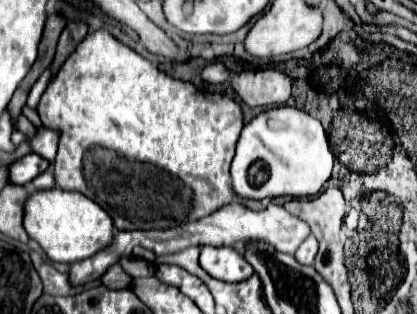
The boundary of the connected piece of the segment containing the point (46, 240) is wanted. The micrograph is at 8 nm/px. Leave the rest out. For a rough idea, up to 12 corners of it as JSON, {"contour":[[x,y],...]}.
{"contour":[[60,188],[30,194],[24,226],[50,260],[108,248],[112,218]]}

